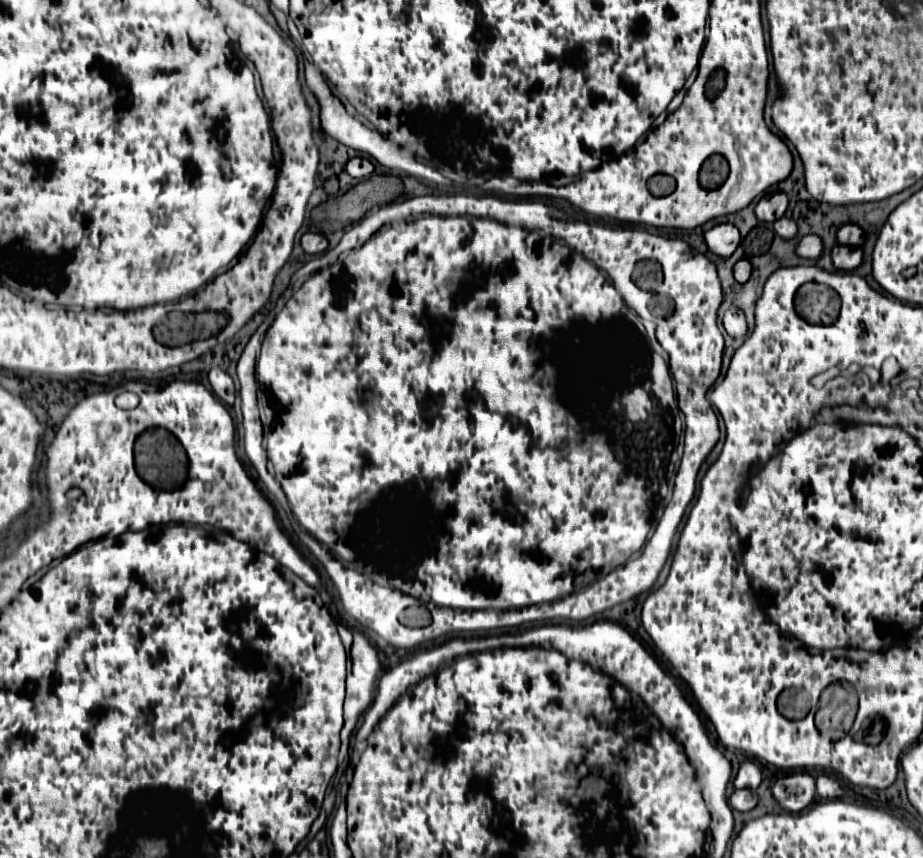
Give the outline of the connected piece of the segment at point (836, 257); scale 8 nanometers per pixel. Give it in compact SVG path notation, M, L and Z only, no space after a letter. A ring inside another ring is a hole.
M836 245L832 249L832 263L836 269L842 271L852 271L862 263L862 249L860 247L846 247L846 245Z

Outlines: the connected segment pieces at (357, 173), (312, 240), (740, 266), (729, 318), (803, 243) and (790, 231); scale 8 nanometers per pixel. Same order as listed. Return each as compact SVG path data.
M354 157L354 159L350 159L350 161L346 163L346 173L348 173L350 177L356 177L356 179L368 177L374 170L374 165L372 165L370 159L366 159L366 157Z
M304 233L302 235L302 249L310 255L324 253L328 249L328 239L320 233Z
M740 259L740 261L734 265L734 279L736 279L738 283L746 283L746 281L750 279L750 273L752 273L750 261Z
M730 307L726 313L724 313L724 319L722 319L722 325L726 329L726 333L730 337L744 337L748 327L746 327L746 319L744 319L744 313L736 307Z
M804 235L796 245L796 255L804 259L818 259L822 253L822 239L818 235Z
M782 217L782 219L774 221L774 231L776 231L776 233L782 237L782 239L792 239L792 237L796 235L798 227L796 227L796 223L794 223L792 219Z

